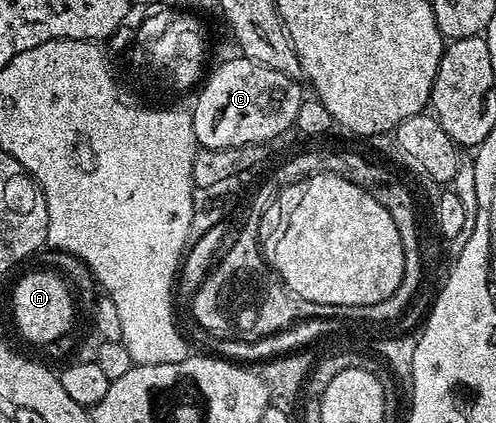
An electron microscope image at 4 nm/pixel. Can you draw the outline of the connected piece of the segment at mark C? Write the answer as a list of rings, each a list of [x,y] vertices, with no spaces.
[[[237,56],[222,62],[214,71],[205,75],[201,83],[202,91],[194,102],[192,117],[194,120],[194,135],[199,147],[203,150],[223,150],[237,146],[257,146],[270,144],[273,138],[278,138],[286,129],[291,129],[296,120],[296,112],[300,112],[300,104],[304,100],[303,83],[298,78],[290,78],[276,68],[268,68],[264,64],[254,62],[251,58]]]

